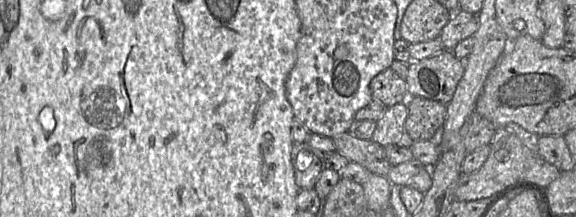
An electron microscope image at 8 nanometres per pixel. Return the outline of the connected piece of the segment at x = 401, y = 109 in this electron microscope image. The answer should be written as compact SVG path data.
M406 102L387 107L383 116L376 121L376 128L372 139L382 146L397 144L407 118L408 108Z

